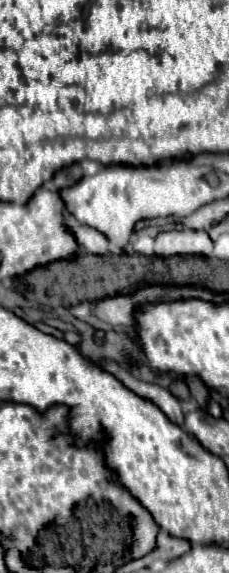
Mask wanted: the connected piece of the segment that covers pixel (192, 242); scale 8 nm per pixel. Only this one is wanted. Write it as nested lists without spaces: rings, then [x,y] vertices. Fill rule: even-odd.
[[[181,229],[165,231],[155,239],[155,253],[161,257],[169,255],[211,255],[213,241],[205,231]]]

